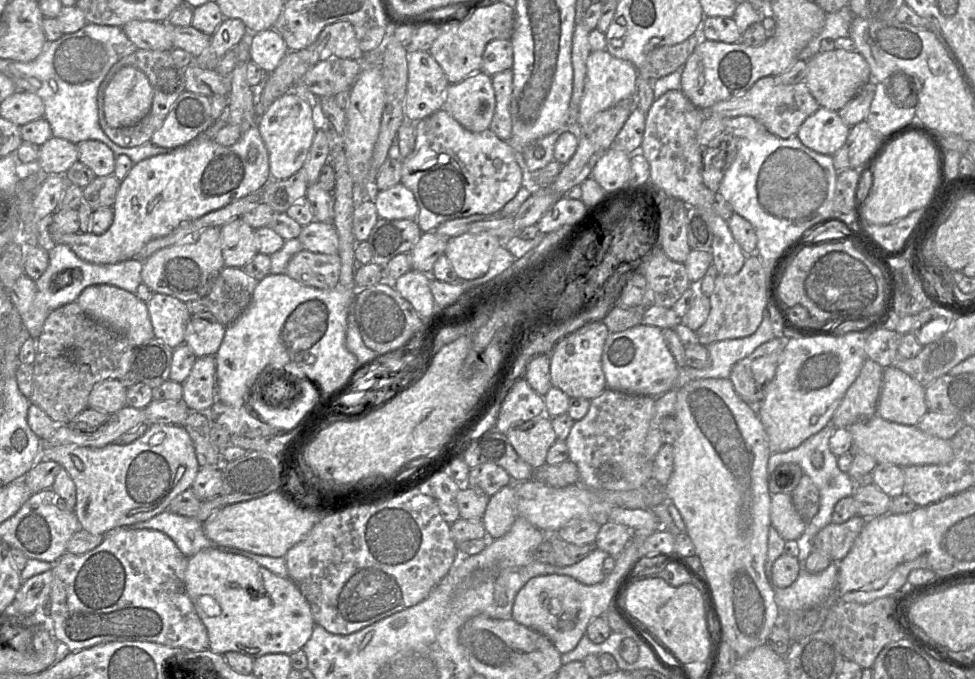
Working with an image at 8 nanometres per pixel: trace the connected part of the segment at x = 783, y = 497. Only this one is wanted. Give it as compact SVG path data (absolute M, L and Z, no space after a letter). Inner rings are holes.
M791 494L771 495L770 521L785 541L797 540L806 529L806 522L797 512Z

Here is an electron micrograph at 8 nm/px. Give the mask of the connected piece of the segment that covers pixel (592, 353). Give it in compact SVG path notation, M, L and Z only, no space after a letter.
M602 321L586 324L560 340L550 353L550 380L570 398L592 400L607 389L602 352L609 330Z

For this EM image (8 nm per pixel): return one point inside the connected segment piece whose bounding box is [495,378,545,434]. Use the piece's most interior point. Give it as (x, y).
(521, 404)

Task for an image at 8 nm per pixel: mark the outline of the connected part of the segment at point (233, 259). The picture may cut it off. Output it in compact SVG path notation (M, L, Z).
M240 218L220 227L220 238L225 267L243 268L259 253L255 229Z

